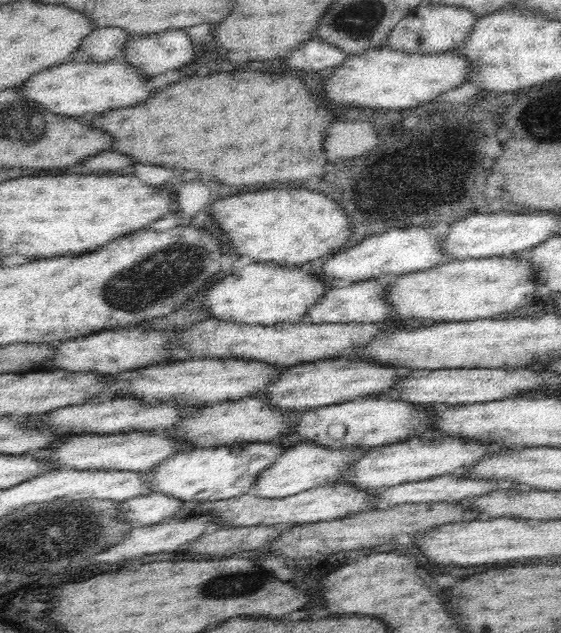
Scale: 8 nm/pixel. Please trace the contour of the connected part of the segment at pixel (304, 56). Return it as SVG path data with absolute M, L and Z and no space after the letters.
M313 38L311 42L307 42L307 46L299 46L289 58L285 58L281 62L291 70L303 70L303 72L327 70L328 72L337 69L352 55L333 44Z

